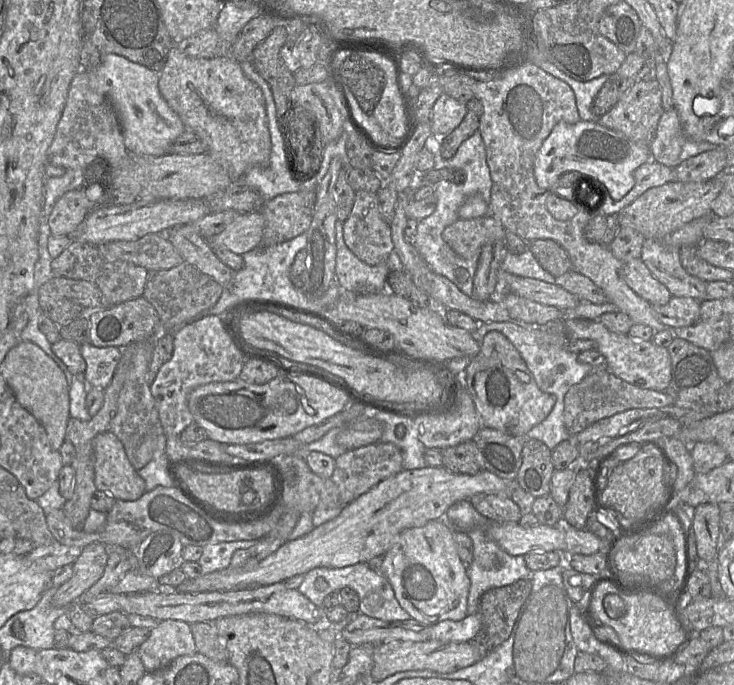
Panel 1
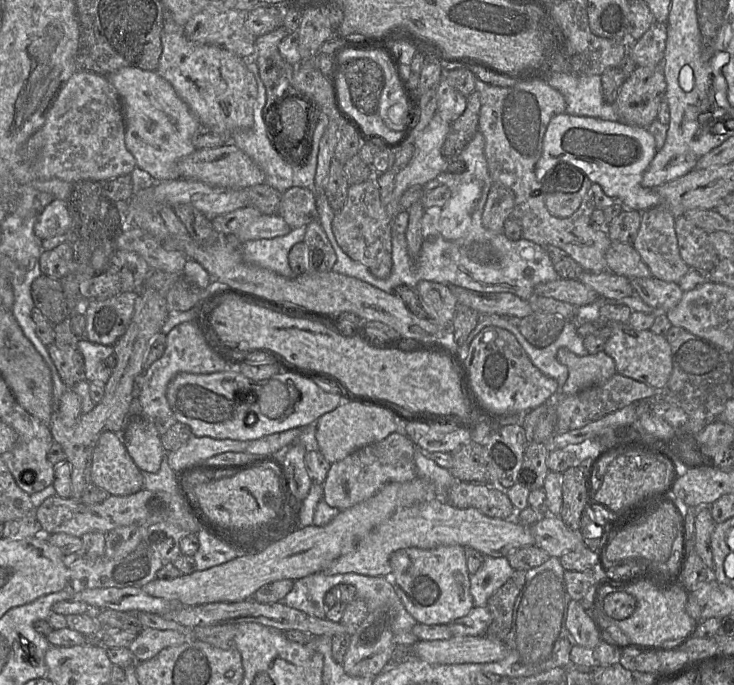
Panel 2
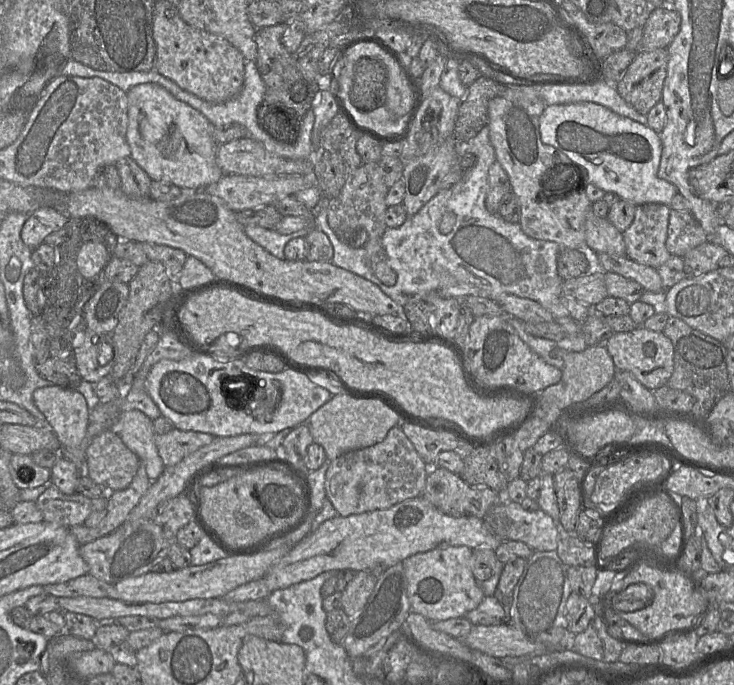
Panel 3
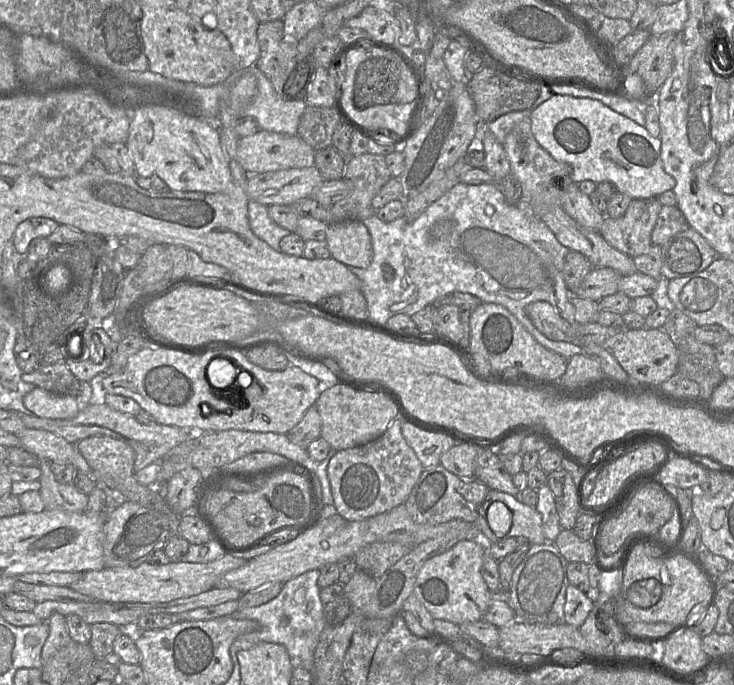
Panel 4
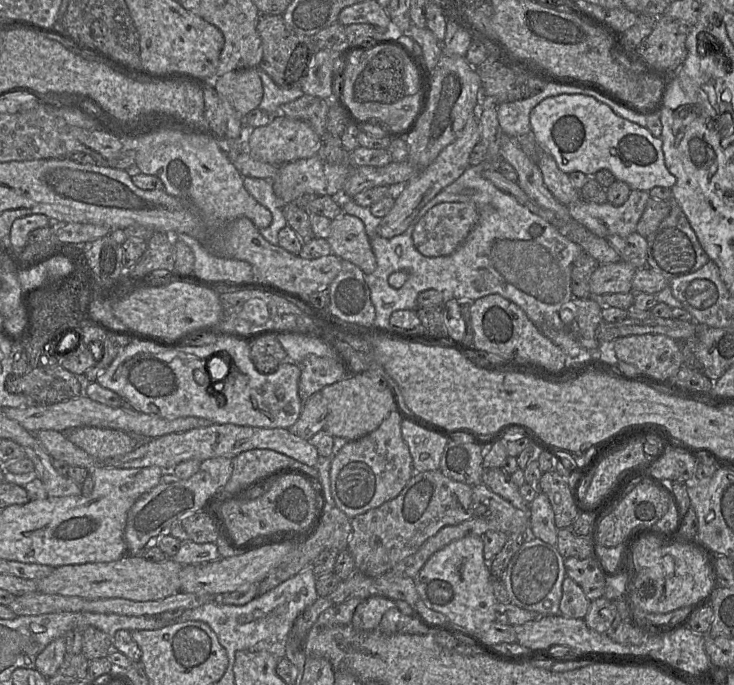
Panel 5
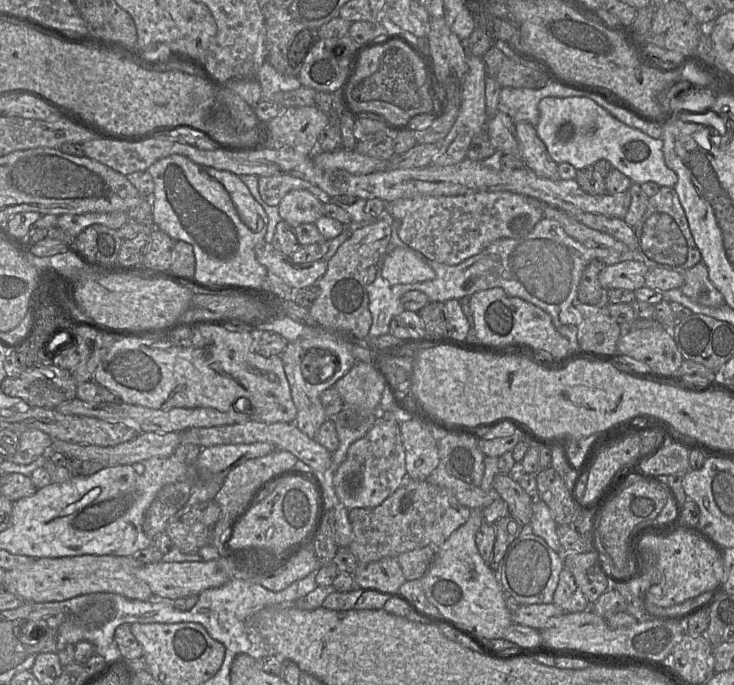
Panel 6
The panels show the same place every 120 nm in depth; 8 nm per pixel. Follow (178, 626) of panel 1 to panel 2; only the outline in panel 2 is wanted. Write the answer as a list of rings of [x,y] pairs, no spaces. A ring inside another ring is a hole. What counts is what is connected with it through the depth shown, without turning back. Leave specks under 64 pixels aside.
[[[143,628],[135,640],[130,644],[135,661],[146,661],[156,656],[161,650],[178,646],[192,637],[187,637],[174,630],[158,630]]]

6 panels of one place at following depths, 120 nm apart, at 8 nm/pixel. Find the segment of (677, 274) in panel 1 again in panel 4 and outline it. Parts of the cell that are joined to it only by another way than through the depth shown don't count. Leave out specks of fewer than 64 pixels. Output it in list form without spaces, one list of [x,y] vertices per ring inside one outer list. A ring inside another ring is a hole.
[[[658,198],[632,199],[623,217],[605,217],[599,234],[612,247],[634,258],[648,251],[662,204]]]

